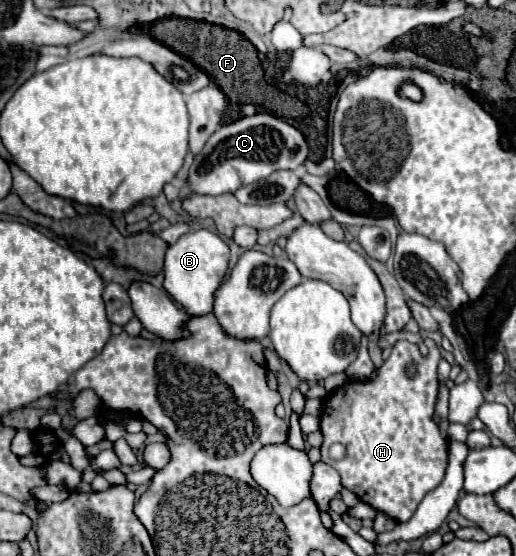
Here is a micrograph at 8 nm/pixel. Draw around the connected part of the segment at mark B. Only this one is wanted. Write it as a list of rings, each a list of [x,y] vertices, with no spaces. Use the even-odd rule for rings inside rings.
[[[196,230],[186,232],[168,246],[164,256],[164,288],[172,296],[174,302],[178,302],[188,316],[200,316],[212,312],[214,302],[214,290],[220,286],[226,270],[228,270],[228,258],[230,250],[226,242],[210,232],[210,230]]]

